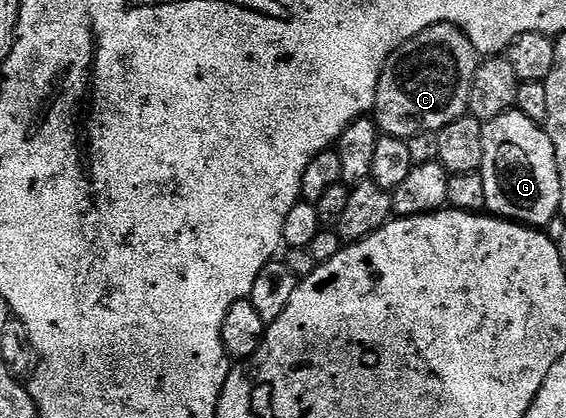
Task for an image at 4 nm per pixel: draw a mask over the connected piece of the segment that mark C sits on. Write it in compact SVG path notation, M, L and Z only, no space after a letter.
M436 24L420 32L395 50L384 64L376 88L376 100L372 117L382 134L408 139L424 132L437 132L452 124L469 111L468 96L472 92L472 76L476 76L480 56L472 48L472 40L460 28L452 24Z

